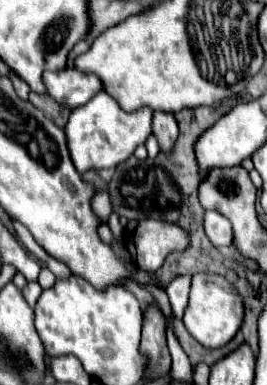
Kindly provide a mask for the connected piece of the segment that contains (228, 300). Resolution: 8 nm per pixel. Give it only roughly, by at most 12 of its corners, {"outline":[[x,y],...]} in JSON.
{"outline":[[192,275],[184,325],[210,349],[240,329],[242,299],[220,275]]}

